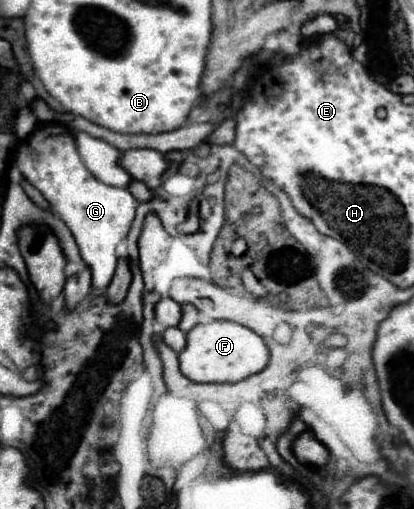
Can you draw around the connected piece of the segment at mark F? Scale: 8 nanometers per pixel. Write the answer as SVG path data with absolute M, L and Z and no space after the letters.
M234 321L200 323L186 333L186 349L178 355L180 371L196 383L234 383L260 373L268 363L268 347L244 325Z

